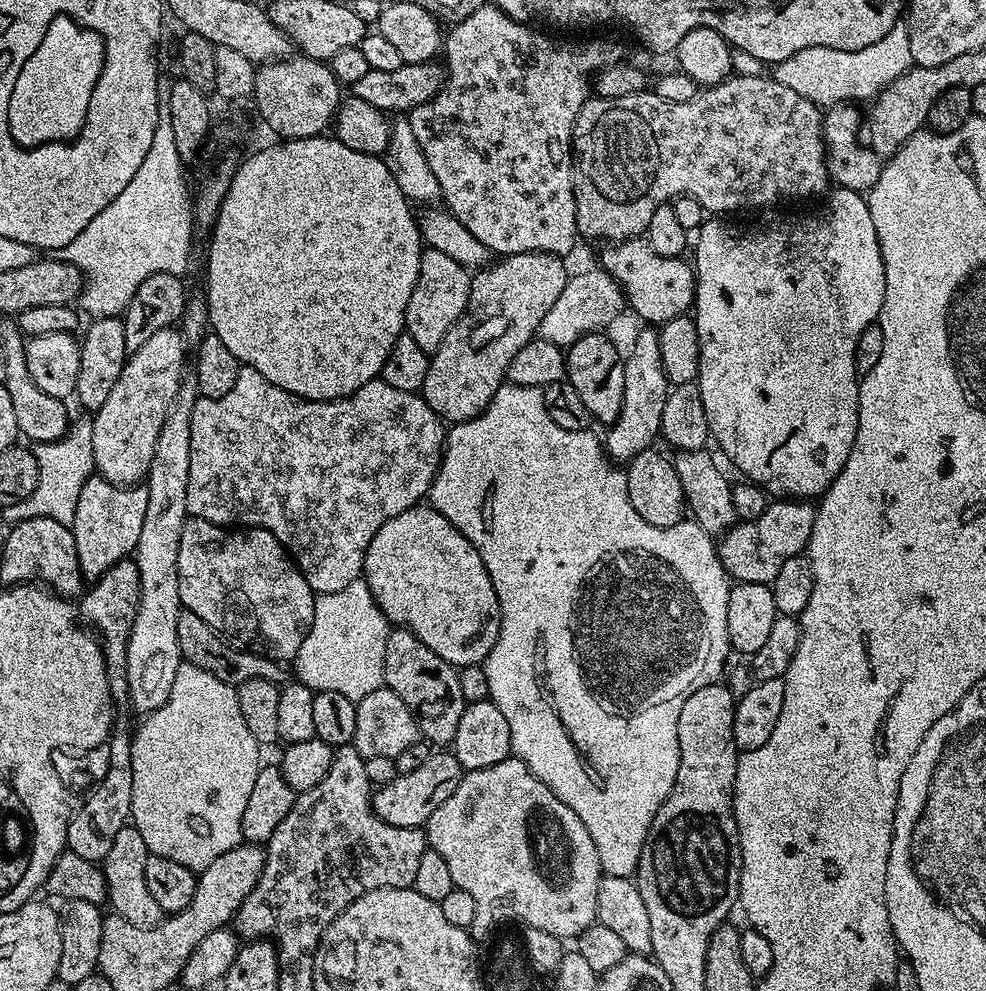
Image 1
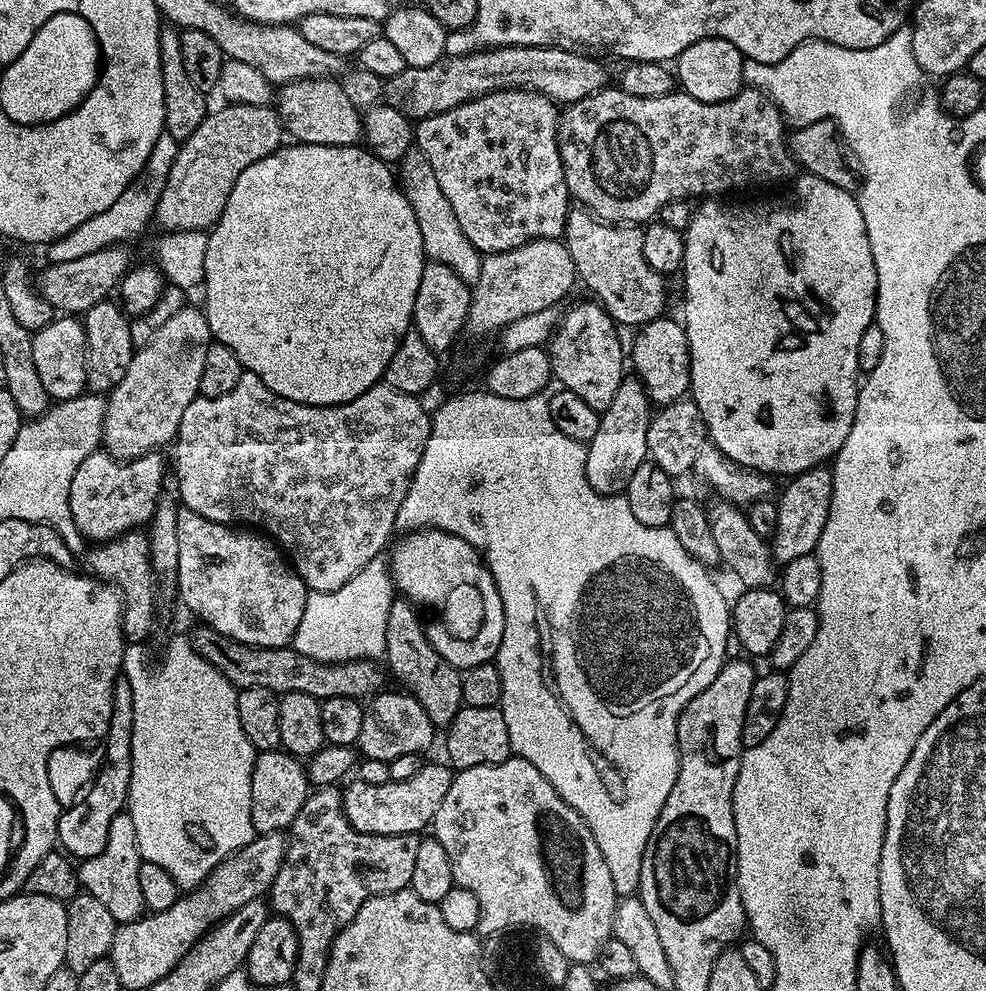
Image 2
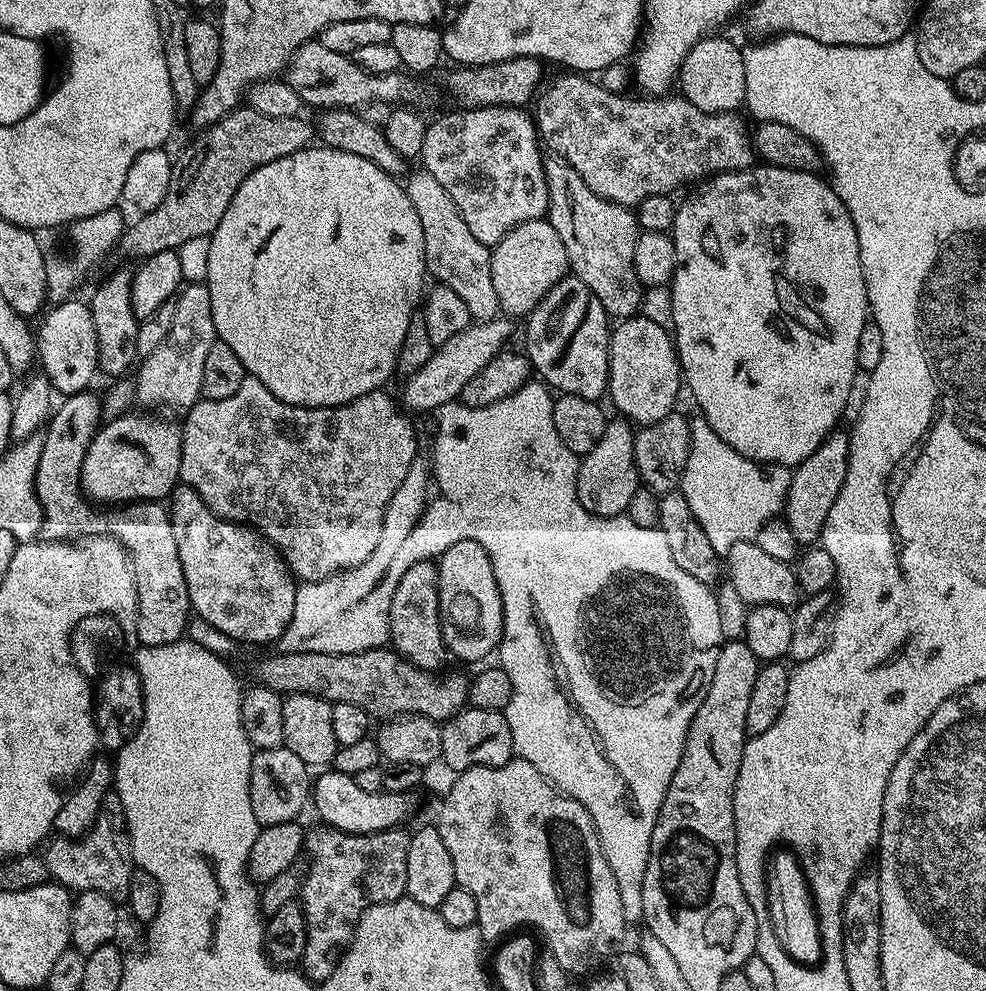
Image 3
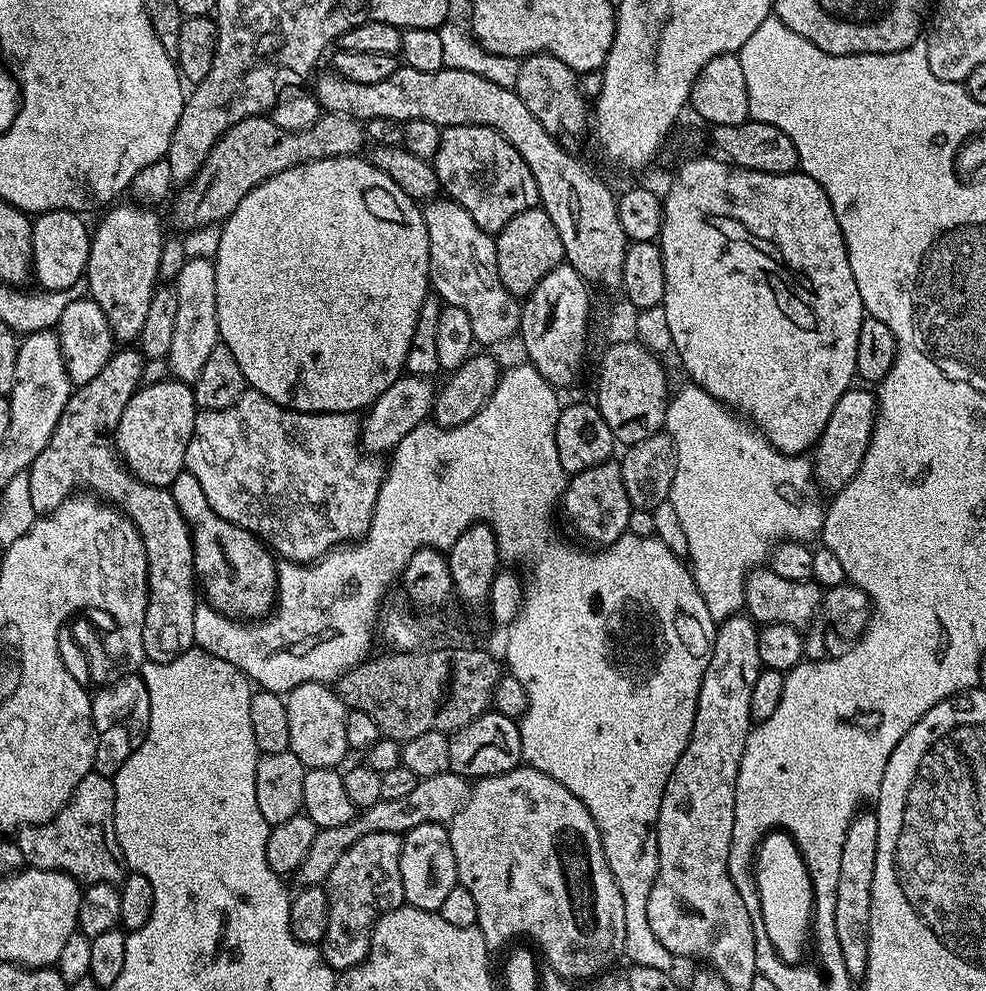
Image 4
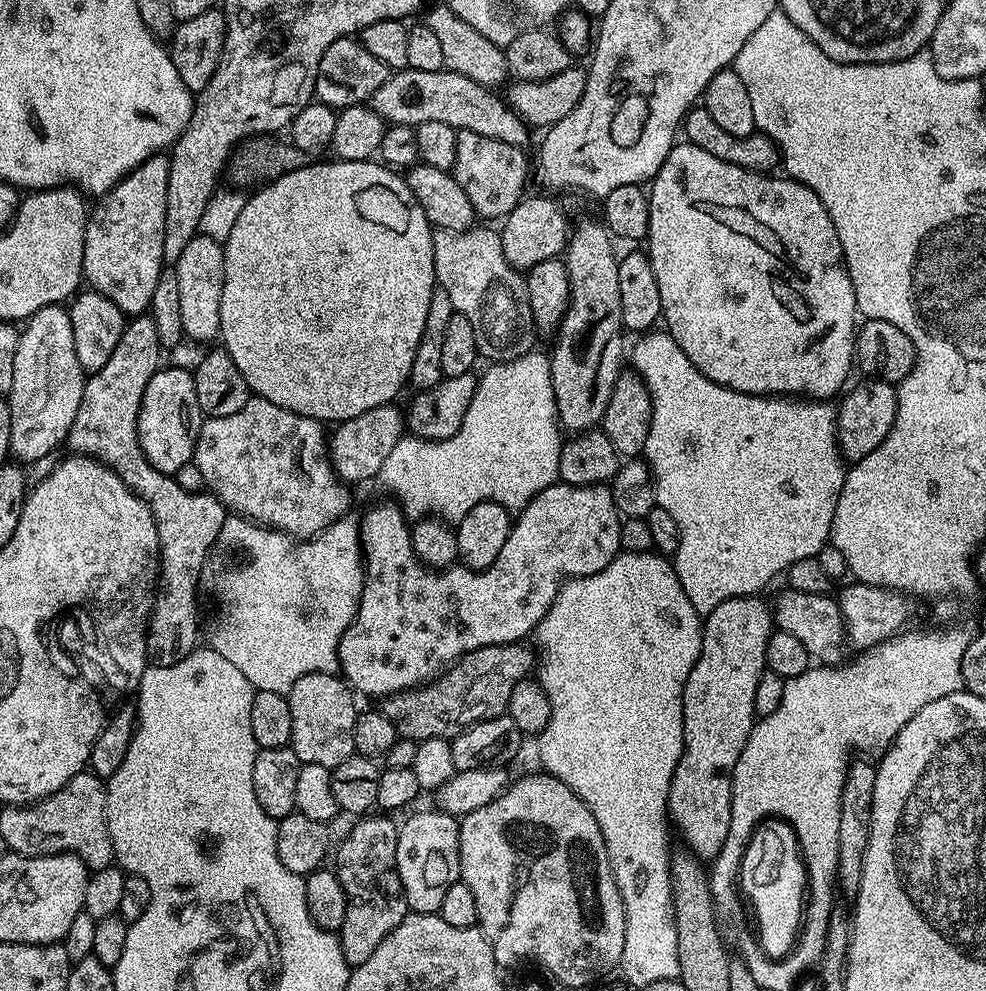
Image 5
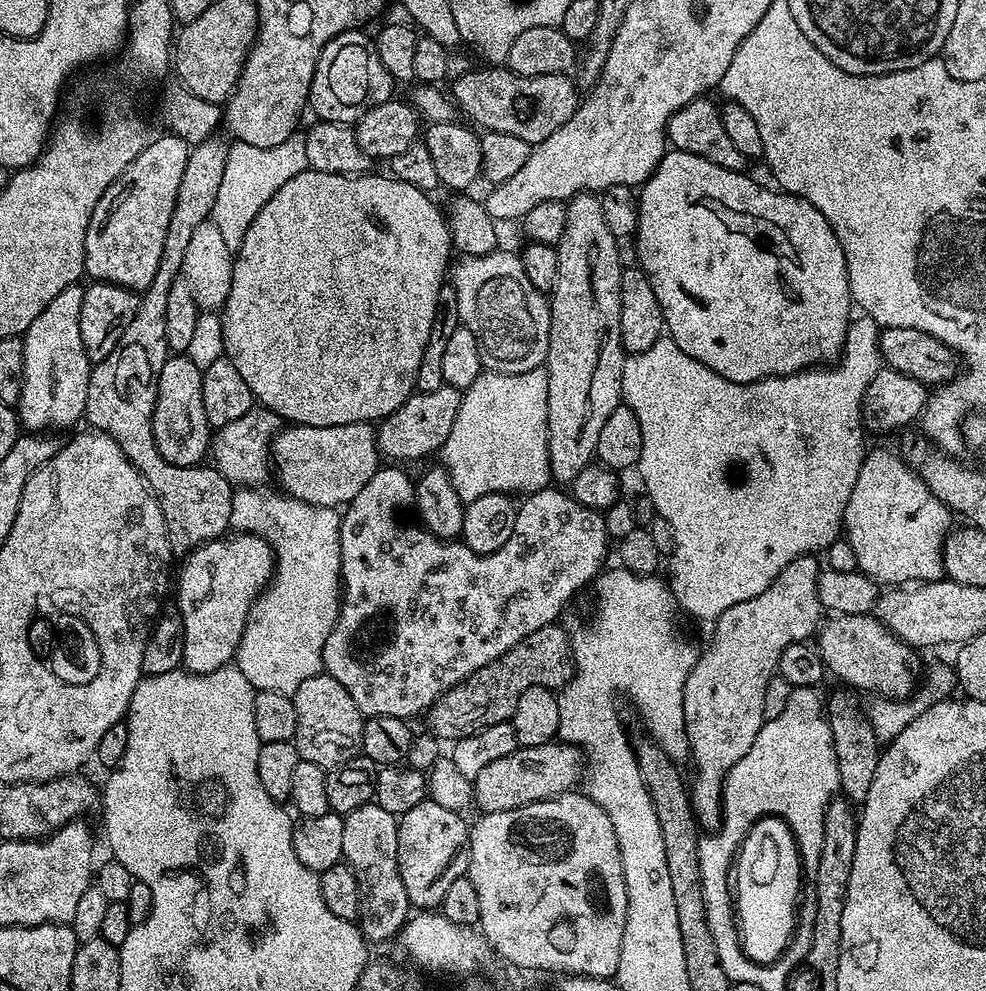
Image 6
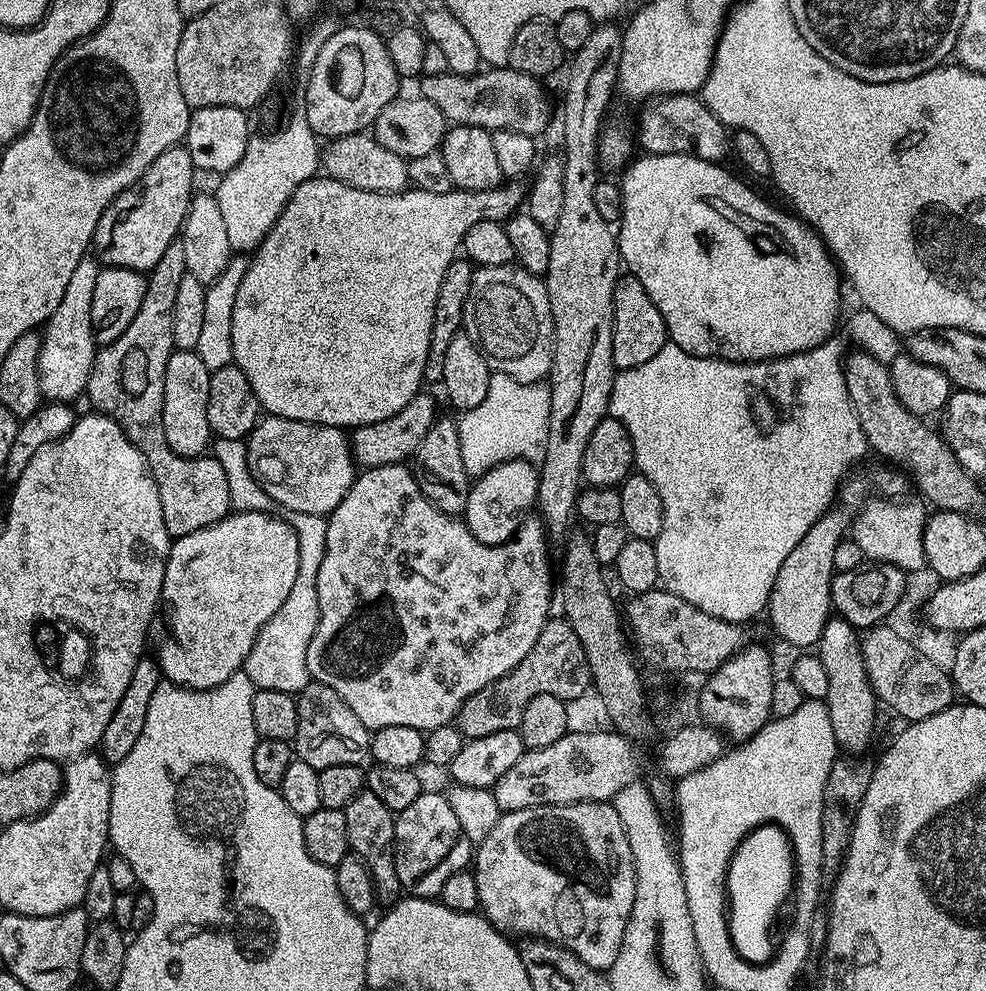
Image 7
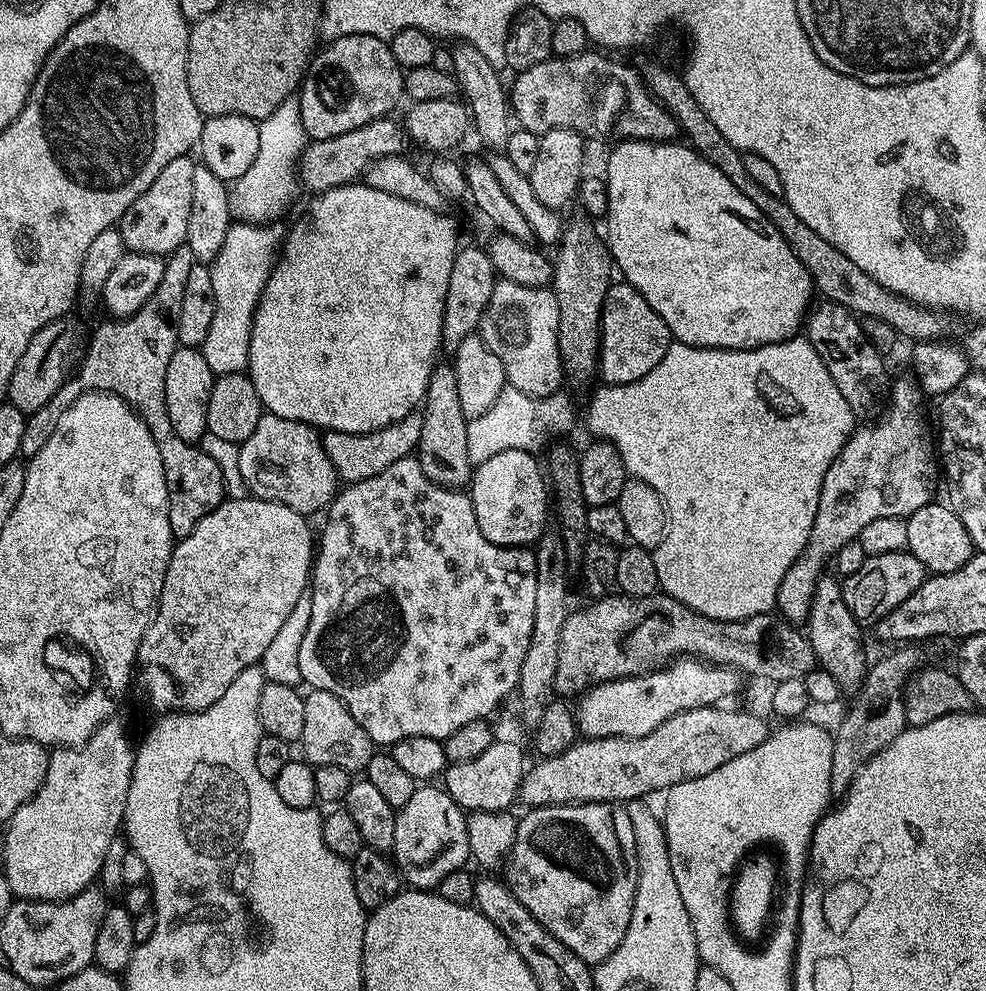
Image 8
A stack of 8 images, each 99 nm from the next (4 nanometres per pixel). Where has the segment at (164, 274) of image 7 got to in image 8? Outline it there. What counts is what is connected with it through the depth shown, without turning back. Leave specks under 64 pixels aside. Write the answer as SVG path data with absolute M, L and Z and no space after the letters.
M186 246L171 252L164 260L164 273L162 282L158 282L158 290L154 290L152 297L133 316L108 318L105 324L98 325L92 332L92 341L80 364L80 380L85 389L121 396L148 423L162 454L168 487L170 530L176 538L190 534L190 530L194 530L194 526L198 526L210 510L226 499L218 462L214 462L214 458L196 444L187 444L178 438L178 434L174 434L174 426L170 426L170 414L166 414L166 366L170 366L170 358L178 347L176 319L186 291L186 281L196 263L192 251Z

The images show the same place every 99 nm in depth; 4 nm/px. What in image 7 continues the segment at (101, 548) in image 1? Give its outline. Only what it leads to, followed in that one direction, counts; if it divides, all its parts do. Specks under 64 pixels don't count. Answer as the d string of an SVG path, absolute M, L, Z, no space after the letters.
M174 350L166 362L166 378L164 379L164 401L162 402L162 431L166 434L166 442L170 450L179 456L203 456L209 451L213 439L210 422L206 418L206 402L210 398L210 378L212 373L198 358L195 350Z

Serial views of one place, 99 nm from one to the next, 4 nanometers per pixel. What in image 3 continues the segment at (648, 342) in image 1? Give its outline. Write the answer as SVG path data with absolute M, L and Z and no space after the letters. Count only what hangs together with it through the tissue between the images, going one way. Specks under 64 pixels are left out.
M623 418L609 419L602 430L602 438L585 456L580 457L580 469L576 479L578 502L595 516L623 516L642 481L634 462L636 432L633 425Z

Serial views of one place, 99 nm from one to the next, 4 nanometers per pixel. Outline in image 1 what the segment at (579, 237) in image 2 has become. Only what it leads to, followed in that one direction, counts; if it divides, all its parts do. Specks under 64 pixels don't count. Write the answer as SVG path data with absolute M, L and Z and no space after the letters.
M633 238L612 242L601 254L599 267L611 274L624 289L630 308L633 308L649 325L659 326L667 320L685 315L696 298L696 273L687 259L675 256L662 258L654 254L647 238Z

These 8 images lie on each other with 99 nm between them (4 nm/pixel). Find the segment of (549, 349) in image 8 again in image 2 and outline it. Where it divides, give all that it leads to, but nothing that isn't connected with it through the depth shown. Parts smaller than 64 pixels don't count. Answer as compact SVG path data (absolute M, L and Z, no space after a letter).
M418 150L407 152L398 165L399 186L404 192L406 202L410 202L410 210L414 210L414 218L418 218L418 230L422 234L424 255L429 261L437 260L442 266L450 266L458 278L473 285L480 274L482 253L476 249L474 242L462 234L462 226L458 226L458 218L450 207L446 194L442 194L442 186L438 186L438 178L426 162L426 154Z

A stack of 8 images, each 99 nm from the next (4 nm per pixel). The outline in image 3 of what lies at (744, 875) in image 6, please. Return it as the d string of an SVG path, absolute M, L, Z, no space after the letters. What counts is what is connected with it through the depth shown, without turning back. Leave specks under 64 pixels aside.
M790 850L777 851L769 859L766 879L768 882L769 920L775 928L775 934L780 940L780 944L790 954L792 960L799 964L803 964L805 967L819 964L823 959L820 923L816 916L811 888L795 853Z

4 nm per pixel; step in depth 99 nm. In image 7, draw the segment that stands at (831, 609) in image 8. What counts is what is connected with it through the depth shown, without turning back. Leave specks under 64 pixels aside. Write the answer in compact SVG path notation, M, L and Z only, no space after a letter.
M829 618L818 645L818 655L830 685L830 690L826 690L830 726L834 730L837 749L844 754L864 754L876 730L878 701L868 681L860 642L861 637L850 622Z

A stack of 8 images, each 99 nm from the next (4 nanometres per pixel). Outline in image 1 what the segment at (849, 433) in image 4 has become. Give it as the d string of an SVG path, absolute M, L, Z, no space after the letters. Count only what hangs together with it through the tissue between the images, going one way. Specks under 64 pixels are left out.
M776 498L757 520L740 520L719 537L718 551L725 572L733 581L771 585L786 558L801 555L808 547L816 508L804 498Z

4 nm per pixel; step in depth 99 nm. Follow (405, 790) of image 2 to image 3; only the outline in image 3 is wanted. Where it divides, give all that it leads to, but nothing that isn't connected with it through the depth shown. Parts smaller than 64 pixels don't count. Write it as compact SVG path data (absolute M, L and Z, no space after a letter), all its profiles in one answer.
M324 770L320 777L315 777L314 783L310 788L310 800L314 805L316 803L316 812L321 816L323 823L330 828L336 828L340 832L349 832L365 836L375 832L391 832L404 826L404 823L416 812L416 792L371 792L362 790L358 787L356 777L347 776L335 770Z

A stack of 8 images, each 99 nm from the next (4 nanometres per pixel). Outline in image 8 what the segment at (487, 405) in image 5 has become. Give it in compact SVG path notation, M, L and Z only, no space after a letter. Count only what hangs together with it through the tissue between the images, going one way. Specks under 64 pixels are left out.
M506 386L502 394L498 394L494 406L490 406L490 410L482 414L482 418L468 425L466 450L470 450L472 465L486 462L486 458L494 454L502 454L502 450L543 453L550 444L548 436L558 435L562 428L570 427L576 420L576 408L566 392L561 390L546 398L534 398L530 394L522 394L522 390L514 390Z

